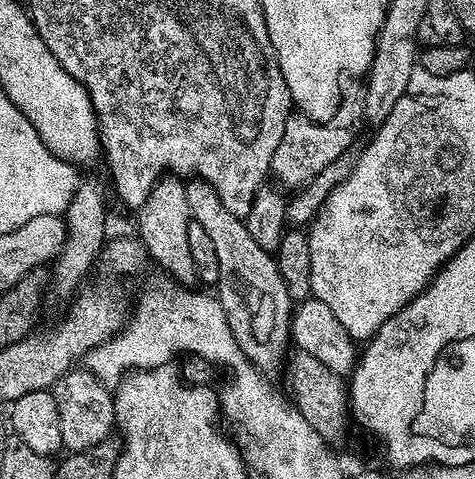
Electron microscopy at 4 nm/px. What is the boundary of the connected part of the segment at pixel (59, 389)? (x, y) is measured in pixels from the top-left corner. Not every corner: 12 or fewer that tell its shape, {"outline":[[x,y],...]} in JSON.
{"outline":[[84,367],[53,384],[63,446],[110,440],[114,394]]}

